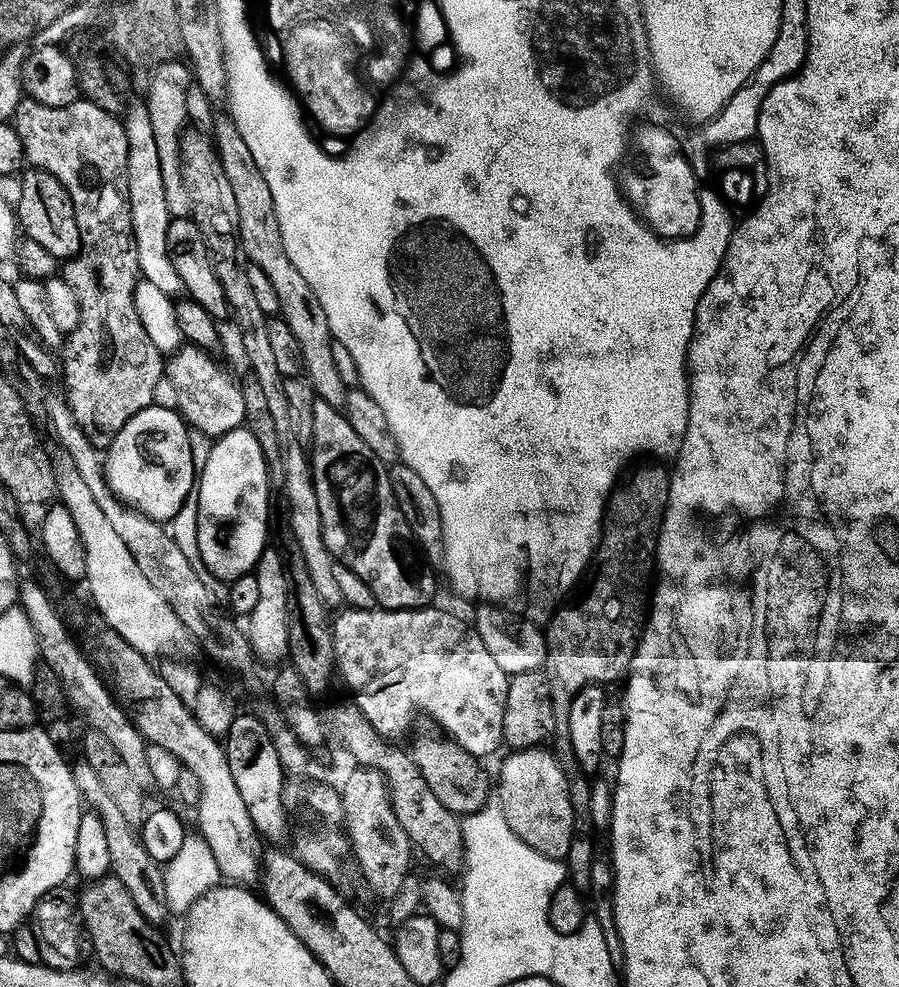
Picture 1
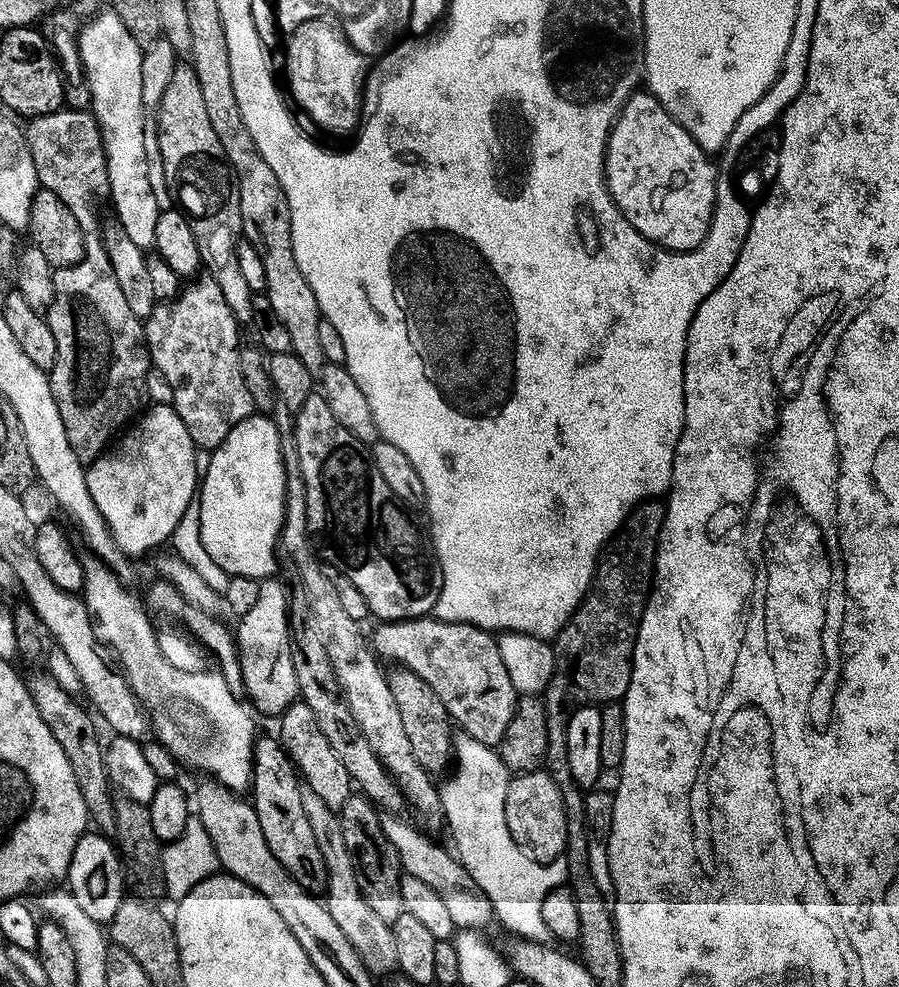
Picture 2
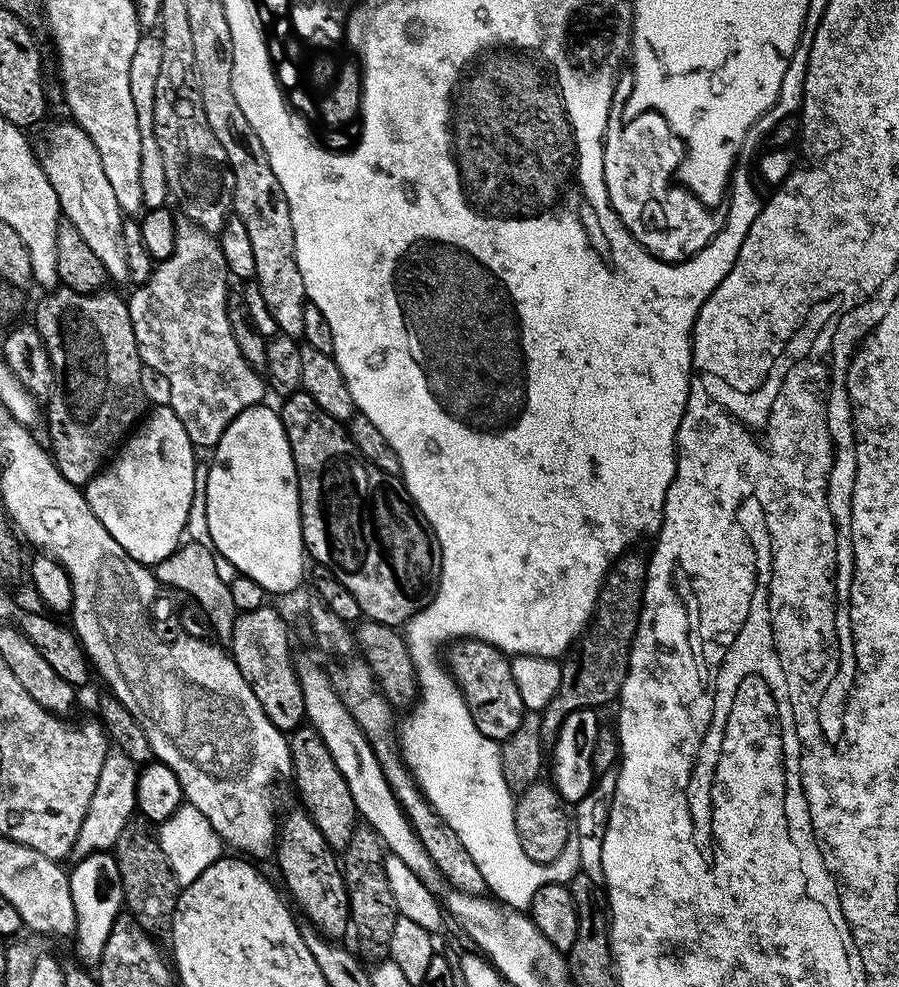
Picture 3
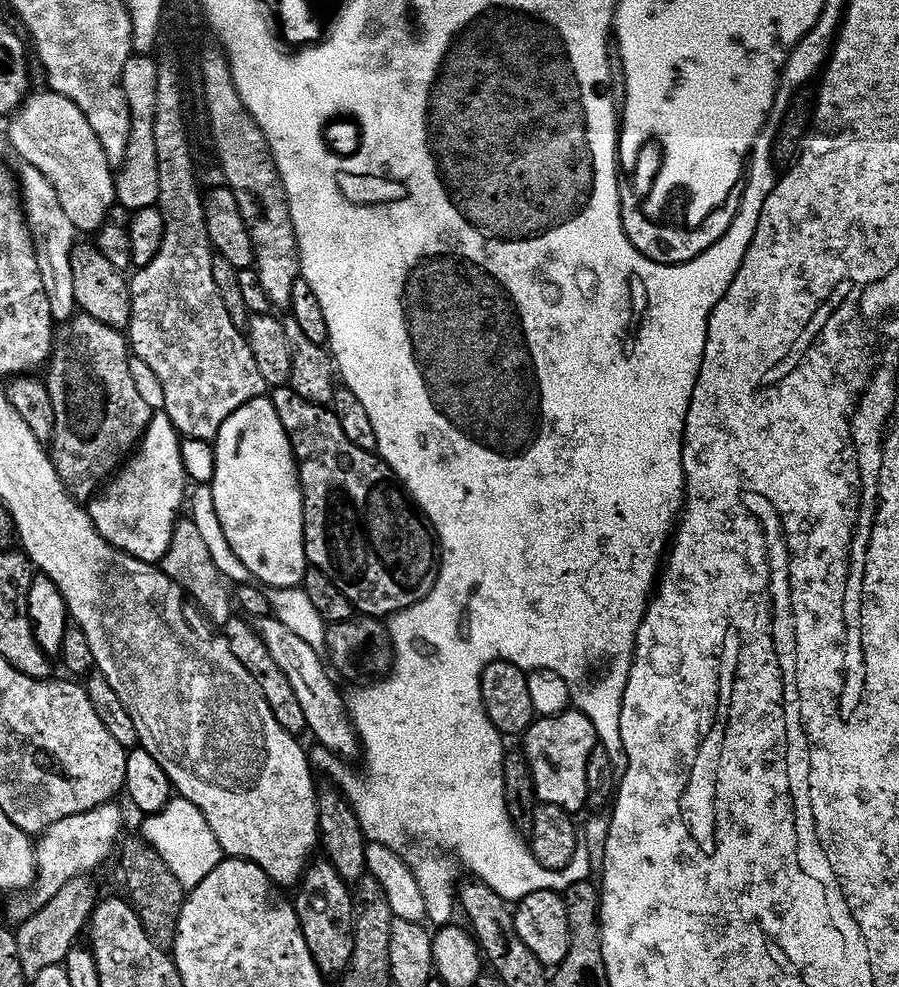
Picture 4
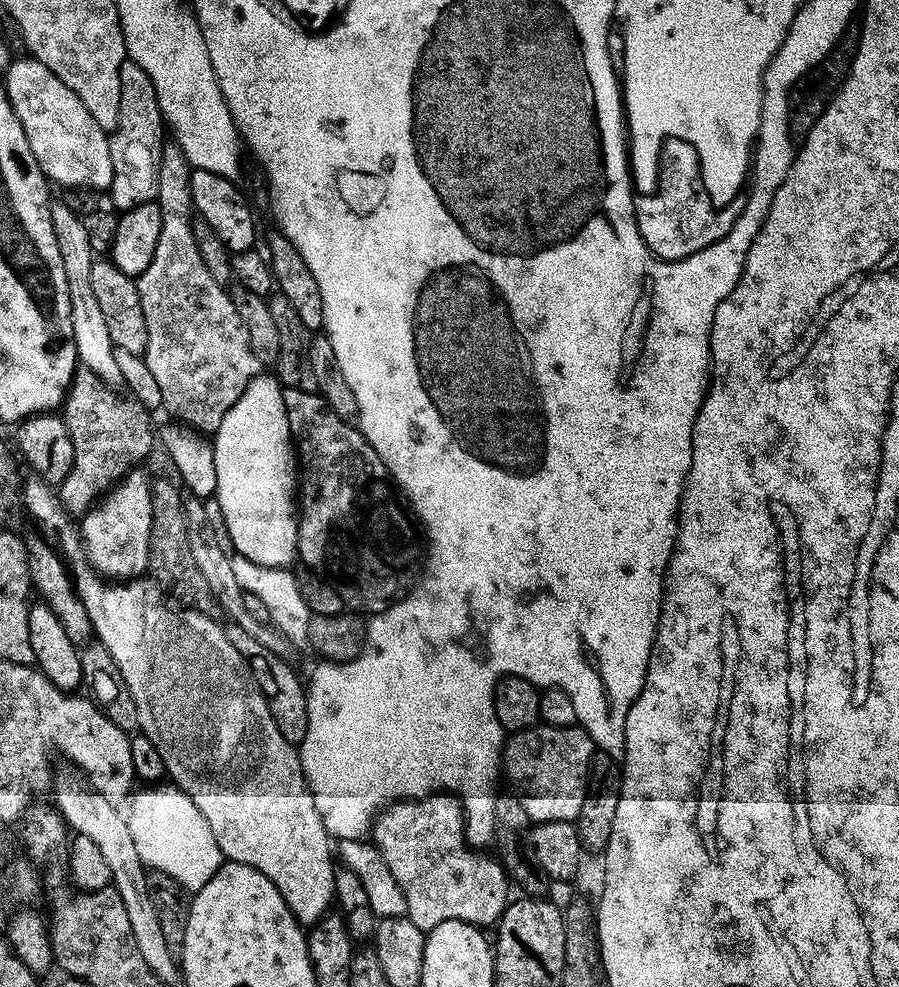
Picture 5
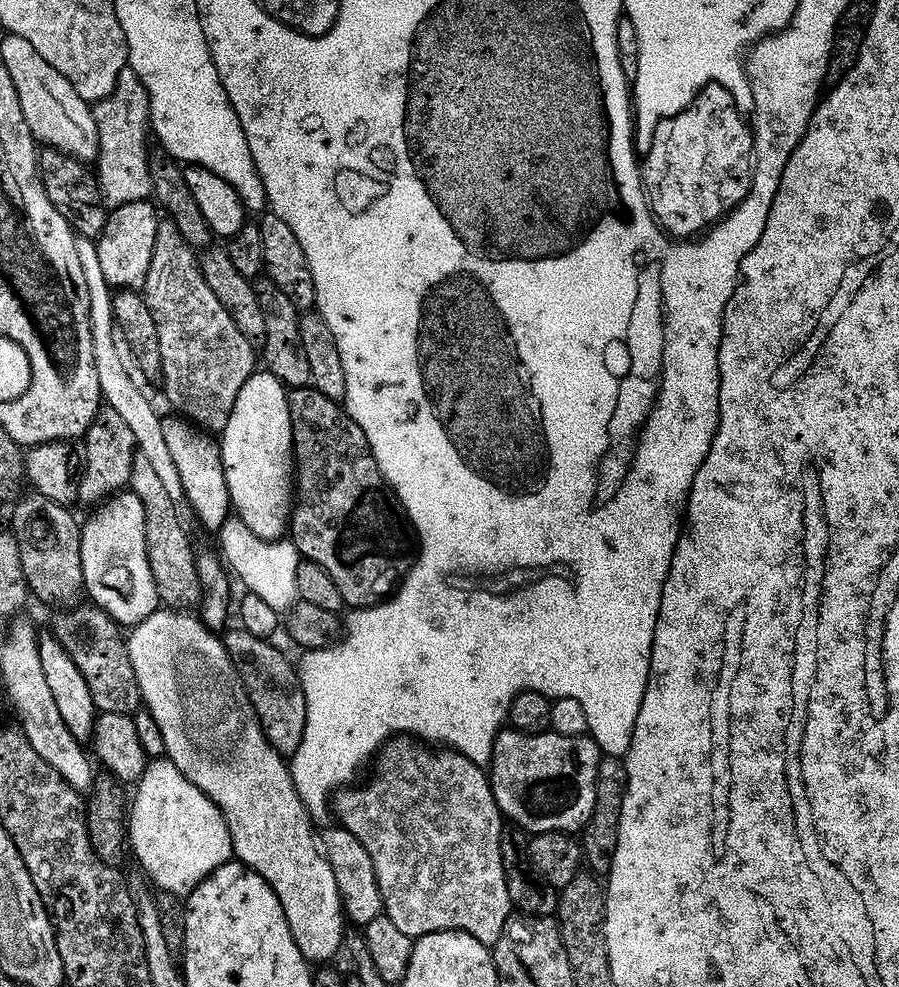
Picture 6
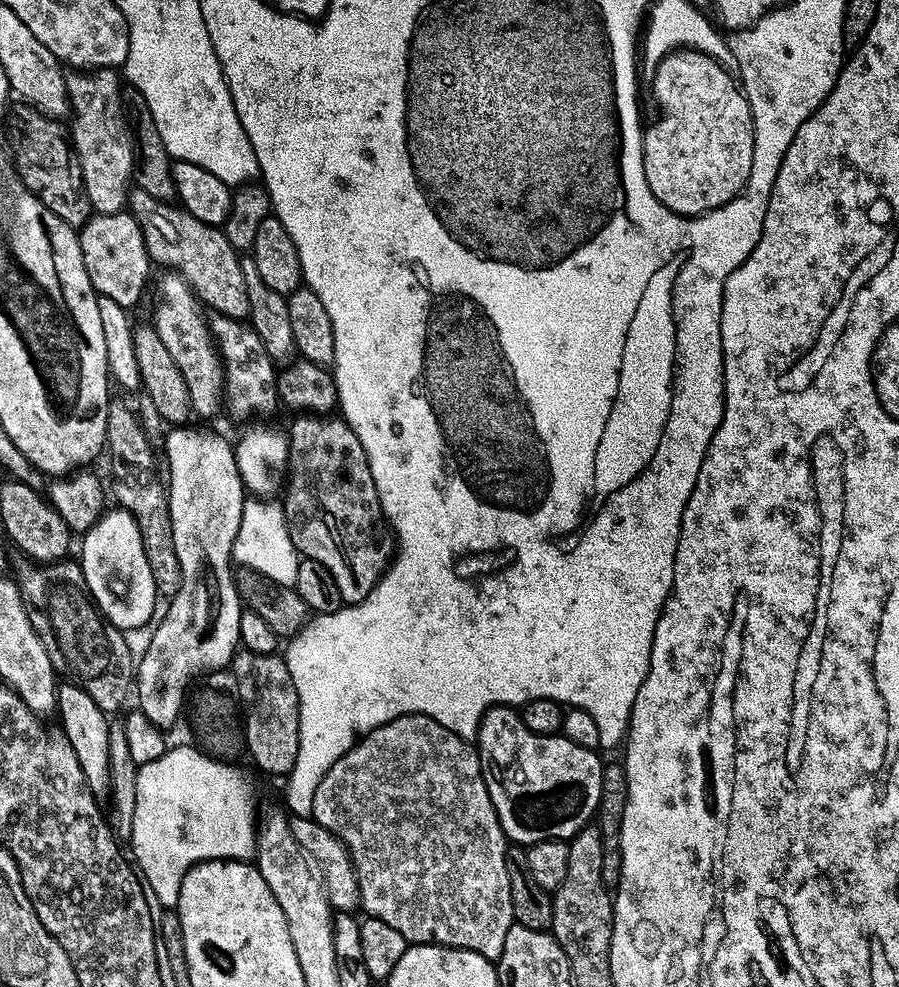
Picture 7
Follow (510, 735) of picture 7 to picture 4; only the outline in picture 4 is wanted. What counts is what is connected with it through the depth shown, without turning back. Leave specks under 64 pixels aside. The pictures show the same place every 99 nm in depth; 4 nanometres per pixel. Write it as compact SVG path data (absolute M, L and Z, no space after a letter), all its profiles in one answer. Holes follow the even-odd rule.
M569 706L563 712L553 716L536 716L532 725L522 734L523 740L524 761L528 763L528 769L534 778L534 790L539 803L553 804L570 814L576 814L576 811L583 804L587 805L589 803L586 766L588 765L590 754L598 747L598 734L594 730L590 718L586 718L586 714L582 714L579 708L575 706Z

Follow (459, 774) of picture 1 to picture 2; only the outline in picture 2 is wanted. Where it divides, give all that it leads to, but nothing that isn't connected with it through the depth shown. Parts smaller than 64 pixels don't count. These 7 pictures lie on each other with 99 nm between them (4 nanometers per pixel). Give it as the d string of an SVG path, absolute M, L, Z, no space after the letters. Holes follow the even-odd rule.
M393 667L393 672L387 673L388 685L394 694L394 702L398 706L398 714L402 718L402 726L410 737L410 750L414 750L414 758L426 769L429 774L437 774L443 770L454 756L454 740L448 737L450 730L450 717L444 709L443 702L434 694L434 690L418 674L408 668Z

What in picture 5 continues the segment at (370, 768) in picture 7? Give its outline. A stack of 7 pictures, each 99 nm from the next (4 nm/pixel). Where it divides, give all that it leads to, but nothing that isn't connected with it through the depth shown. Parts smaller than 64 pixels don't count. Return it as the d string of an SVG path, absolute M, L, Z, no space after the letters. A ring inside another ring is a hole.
M433 794L389 804L377 815L370 836L405 895L406 915L414 926L427 930L451 920L477 926L495 925L510 903L510 881L500 860L491 860L480 852L468 849L470 840L466 835L464 805L455 795Z

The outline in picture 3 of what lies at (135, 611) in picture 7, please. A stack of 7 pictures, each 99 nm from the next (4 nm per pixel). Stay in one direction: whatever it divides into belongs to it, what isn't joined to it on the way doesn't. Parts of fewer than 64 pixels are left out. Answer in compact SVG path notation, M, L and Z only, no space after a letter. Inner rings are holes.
M156 406L143 417L139 427L119 445L118 451L96 473L95 478L89 484L83 485L82 491L85 498L88 499L90 510L94 510L94 518L98 518L98 522L102 522L102 526L106 526L110 538L114 538L114 542L118 542L118 546L122 546L122 550L126 550L126 554L130 554L130 558L134 558L139 564L149 566L160 564L164 559L174 555L185 539L188 515L190 514L190 502L194 498L194 470L198 463L196 455L198 455L197 449L190 442L190 434L186 434L186 429L182 427L182 421L178 419L178 414L174 414L174 410L167 406Z

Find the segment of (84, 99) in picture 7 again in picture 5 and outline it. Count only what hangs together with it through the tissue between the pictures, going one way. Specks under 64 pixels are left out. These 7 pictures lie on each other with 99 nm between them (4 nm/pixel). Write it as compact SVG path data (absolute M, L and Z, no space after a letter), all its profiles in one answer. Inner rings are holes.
M125 59L120 68L120 117L115 128L111 129L108 142L112 163L110 199L117 210L155 201L156 179L160 176L160 151L165 143L166 125L158 106L154 82L142 66Z

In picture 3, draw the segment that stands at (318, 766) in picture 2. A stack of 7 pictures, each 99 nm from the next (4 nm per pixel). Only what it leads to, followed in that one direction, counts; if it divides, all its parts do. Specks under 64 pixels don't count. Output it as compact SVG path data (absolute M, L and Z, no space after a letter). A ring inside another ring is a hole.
M301 726L291 733L288 741L292 755L291 779L296 780L296 788L300 791L303 811L322 830L322 838L332 847L333 852L343 853L358 825L358 813L354 806L354 798L350 794L350 786L346 786L346 778L342 778L342 770L334 763L330 750L326 750L326 742L311 728Z

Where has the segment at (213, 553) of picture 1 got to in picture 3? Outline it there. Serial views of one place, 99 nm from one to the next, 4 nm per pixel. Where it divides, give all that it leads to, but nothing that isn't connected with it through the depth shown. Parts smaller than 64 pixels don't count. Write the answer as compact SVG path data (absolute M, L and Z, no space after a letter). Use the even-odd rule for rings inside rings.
M261 402L253 408L242 410L242 414L238 414L238 418L226 426L226 434L222 434L219 444L211 453L213 456L206 478L206 526L215 555L234 565L239 575L254 578L265 593L272 594L292 592L306 580L306 549L300 525L300 487L296 481L290 442L286 438L279 411L266 405Z

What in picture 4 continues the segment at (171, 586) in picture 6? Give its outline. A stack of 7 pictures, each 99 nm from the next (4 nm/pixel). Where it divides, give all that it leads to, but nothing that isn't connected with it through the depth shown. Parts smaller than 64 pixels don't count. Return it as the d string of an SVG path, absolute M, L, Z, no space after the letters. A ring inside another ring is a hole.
M182 516L177 519L172 528L170 546L167 547L167 552L160 561L160 569L179 585L182 592L196 600L207 616L216 623L216 626L222 626L234 614L231 593L229 589L227 592L224 588L223 577L214 566L214 562L210 558L210 550L207 549L201 531L198 530L198 526L194 524L191 517Z

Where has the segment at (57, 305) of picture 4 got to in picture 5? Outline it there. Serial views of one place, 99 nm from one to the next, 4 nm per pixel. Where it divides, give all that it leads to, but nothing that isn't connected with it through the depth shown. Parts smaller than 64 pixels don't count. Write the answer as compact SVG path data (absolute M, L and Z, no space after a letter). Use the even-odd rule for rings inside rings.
M53 203L52 225L54 234L58 238L58 246L62 254L62 266L68 275L70 286L70 298L72 299L72 329L74 330L74 342L79 363L87 371L102 378L113 386L121 383L120 371L118 370L118 358L112 347L110 330L106 330L106 318L102 318L102 310L90 290L90 266L94 259L94 253L90 246L90 238L84 229L84 221L79 215L76 216L64 204Z

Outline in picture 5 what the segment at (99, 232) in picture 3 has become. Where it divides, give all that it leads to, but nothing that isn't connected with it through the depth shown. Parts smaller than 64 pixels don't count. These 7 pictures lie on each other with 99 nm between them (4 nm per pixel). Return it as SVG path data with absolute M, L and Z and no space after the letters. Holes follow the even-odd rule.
M13 59L9 63L6 69L8 77L5 78L2 88L8 94L8 100L12 103L12 109L18 122L22 122L22 130L26 134L30 150L40 164L40 169L44 172L45 177L53 185L65 184L68 188L111 189L112 163L108 145L109 133L102 126L98 126L98 122L94 122L90 110L86 110L86 106L82 106L78 94L74 94L74 90L70 90L70 86L66 86L66 82L62 82L62 78L58 78L58 74L54 74L40 60L27 59Z

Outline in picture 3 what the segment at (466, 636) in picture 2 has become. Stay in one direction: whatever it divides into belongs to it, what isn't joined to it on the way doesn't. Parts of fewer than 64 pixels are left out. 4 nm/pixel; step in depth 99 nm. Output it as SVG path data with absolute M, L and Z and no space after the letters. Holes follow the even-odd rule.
M461 638L448 650L446 667L464 695L464 701L470 710L470 718L474 718L474 726L478 726L478 730L482 730L482 734L491 740L503 742L510 738L510 734L518 730L526 711L511 673L511 659L484 640Z

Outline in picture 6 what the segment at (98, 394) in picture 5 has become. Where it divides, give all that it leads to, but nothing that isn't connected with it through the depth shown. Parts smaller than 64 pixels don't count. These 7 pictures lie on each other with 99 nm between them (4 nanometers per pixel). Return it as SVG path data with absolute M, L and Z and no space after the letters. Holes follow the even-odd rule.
M104 406L84 433L82 443L86 454L86 466L78 486L78 500L81 505L84 503L92 504L88 506L99 506L108 497L129 487L131 466L134 465L137 454L136 439L123 418L112 408Z

